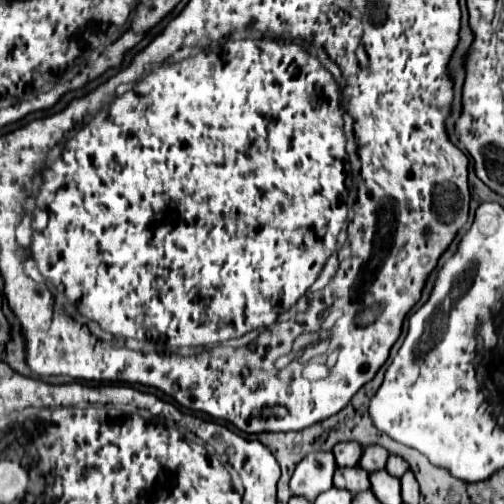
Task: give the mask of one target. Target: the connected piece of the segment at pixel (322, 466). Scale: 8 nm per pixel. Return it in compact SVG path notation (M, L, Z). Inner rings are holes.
M331 451L309 453L295 469L291 477L291 493L305 495L309 501L315 501L319 493L333 487L333 471L337 463Z

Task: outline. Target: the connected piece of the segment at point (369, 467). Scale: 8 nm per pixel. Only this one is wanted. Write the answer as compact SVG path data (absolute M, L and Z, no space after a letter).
M367 445L367 447L363 449L359 467L363 467L363 469L369 471L369 473L379 471L379 469L385 469L387 457L389 457L389 451L387 451L385 447L381 447L381 445Z

